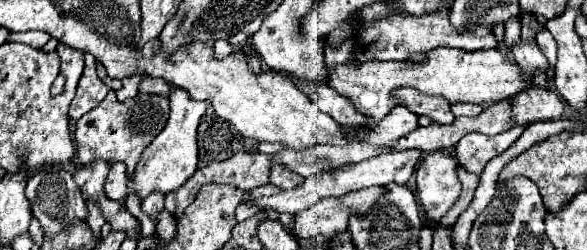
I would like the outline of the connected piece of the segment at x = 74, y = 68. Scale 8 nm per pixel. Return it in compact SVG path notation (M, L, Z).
M58 44L56 52L60 56L60 74L66 78L64 92L58 95L58 100L62 100L62 96L66 96L66 104L70 104L74 98L74 92L76 92L76 82L82 76L84 54L74 48L66 48L66 44Z

